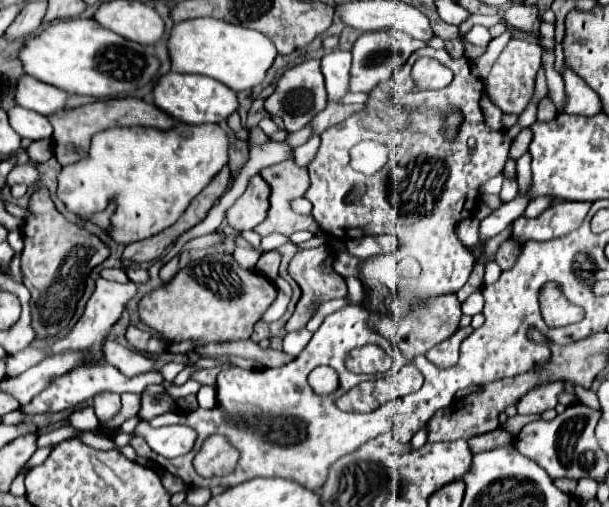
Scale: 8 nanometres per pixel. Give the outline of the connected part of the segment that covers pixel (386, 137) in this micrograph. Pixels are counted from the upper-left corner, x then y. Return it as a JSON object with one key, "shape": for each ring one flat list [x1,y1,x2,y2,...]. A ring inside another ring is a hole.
{"shape":[[433,47,415,51,403,65,403,69,399,69,389,81,381,83,377,87,377,93,373,91,373,95,379,95,381,99,377,101,385,105,417,109,415,119,425,117,425,133,421,133,417,125,391,133,365,131,361,127,361,113,345,119,339,125,329,127,321,135,321,147,315,159,307,167,311,187,307,189,305,197,313,203,313,217,319,227,335,239,359,239,381,233,397,235,401,239,401,247,395,251,393,257,413,257,423,269,419,281,413,285,415,291,411,291,417,301,457,293,469,279,475,257,469,247,459,241,455,227,463,217,471,217,477,211,477,199,483,183,503,173,509,155,509,143,501,125,501,109,497,109,497,105,493,105,493,101,485,93,483,81,471,75,467,57,451,59,445,49,435,51],[423,55,435,57,453,71,453,81,449,87,443,87,439,91,413,89,409,71,413,59],[437,107,439,111,461,111,463,119,453,139,447,139,443,131,437,131],[469,137,475,139,475,149,467,147],[365,139,381,141,389,149,387,167,369,177,353,171,349,165,351,147],[469,201,475,201,475,207,469,207]]}

